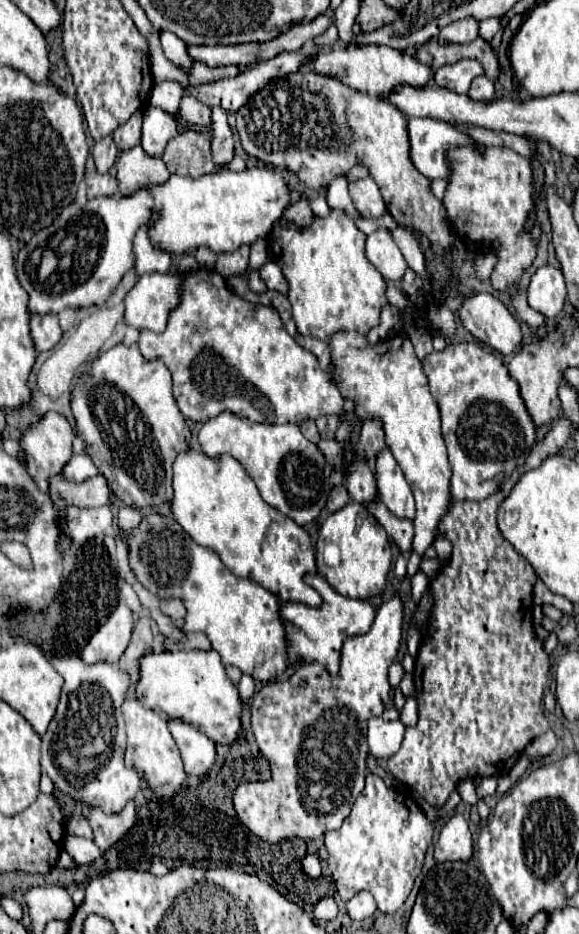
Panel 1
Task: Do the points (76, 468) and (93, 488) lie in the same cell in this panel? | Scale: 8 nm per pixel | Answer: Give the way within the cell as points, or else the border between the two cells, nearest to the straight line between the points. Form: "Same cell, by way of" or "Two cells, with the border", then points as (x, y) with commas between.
Two cells, with the border (60, 474), (64, 479), (79, 484), (84, 483), (84, 481), (87, 481), (88, 479), (96, 477), (96, 475), (100, 474)

